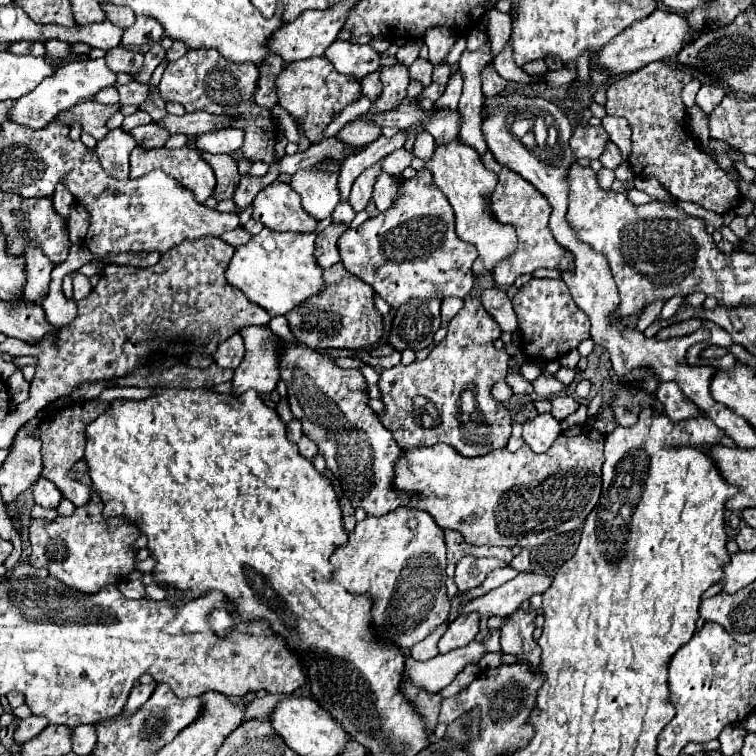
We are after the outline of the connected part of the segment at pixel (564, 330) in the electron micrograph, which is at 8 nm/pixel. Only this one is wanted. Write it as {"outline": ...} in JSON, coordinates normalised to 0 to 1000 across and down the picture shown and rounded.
{"outline":[[[701,369],[677,396],[690,438],[690,467],[698,478],[733,478],[780,446],[778,419],[757,401],[754,385],[743,369]]]}

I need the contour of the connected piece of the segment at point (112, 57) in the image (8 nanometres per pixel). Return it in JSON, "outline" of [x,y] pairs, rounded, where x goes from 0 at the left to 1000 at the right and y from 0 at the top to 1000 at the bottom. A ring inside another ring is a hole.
{"outline":[[[151,62],[140,67],[140,83],[153,97],[175,97],[180,99],[190,89],[190,73],[183,67],[169,67],[161,62]]]}

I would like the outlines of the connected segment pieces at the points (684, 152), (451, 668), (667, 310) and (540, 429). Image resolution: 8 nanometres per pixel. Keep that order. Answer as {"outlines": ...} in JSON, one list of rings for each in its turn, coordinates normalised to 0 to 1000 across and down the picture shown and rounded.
{"outlines":[[[[865,81],[847,94],[817,102],[807,110],[802,126],[802,147],[812,155],[825,155],[836,171],[836,202],[831,218],[844,237],[865,234],[876,247],[899,266],[915,266],[944,282],[971,279],[979,269],[976,226],[960,226],[944,208],[929,202],[923,187],[907,163],[907,142],[899,120],[915,102],[899,89],[886,89],[878,81]]],[[[653,835],[643,840],[635,851],[624,848],[616,856],[593,861],[587,866],[577,866],[566,874],[548,874],[537,885],[537,898],[545,901],[548,909],[556,909],[561,914],[577,917],[587,911],[598,898],[619,880],[619,877],[632,877],[640,864],[648,861],[661,861],[661,835]]],[[[897,390],[885,396],[877,405],[873,415],[869,418],[866,426],[882,423],[889,419],[899,407],[899,401],[905,398],[905,393]]],[[[712,549],[706,554],[693,557],[693,583],[704,591],[706,599],[725,597],[725,589],[733,586],[735,575],[741,575],[741,560],[728,549]]]]}

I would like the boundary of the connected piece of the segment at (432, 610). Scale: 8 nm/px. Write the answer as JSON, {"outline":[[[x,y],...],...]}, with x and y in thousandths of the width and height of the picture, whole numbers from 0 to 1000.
{"outline":[[[526,671],[508,684],[484,684],[471,692],[471,700],[460,708],[460,718],[447,724],[437,737],[442,747],[439,766],[450,771],[466,787],[489,787],[492,790],[492,835],[500,845],[524,853],[532,864],[540,864],[542,856],[561,843],[566,843],[579,827],[593,819],[595,795],[590,790],[590,718],[587,705],[577,689],[556,673]]]}

